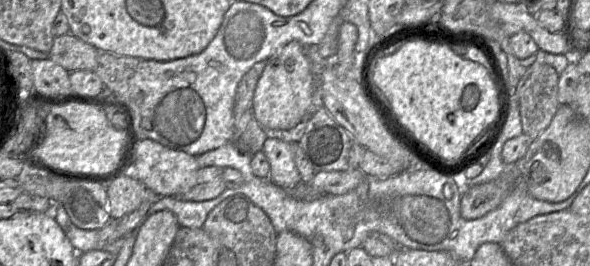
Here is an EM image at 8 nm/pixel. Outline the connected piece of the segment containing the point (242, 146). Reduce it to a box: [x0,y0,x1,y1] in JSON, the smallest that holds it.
[231,61,318,156]

